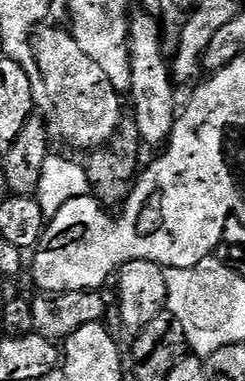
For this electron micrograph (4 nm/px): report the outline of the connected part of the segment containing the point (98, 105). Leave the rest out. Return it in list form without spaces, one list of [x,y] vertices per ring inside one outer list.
[[[40,26],[34,32],[31,47],[41,69],[41,91],[47,94],[47,103],[51,106],[49,123],[54,134],[56,131],[69,146],[80,147],[83,153],[87,153],[110,143],[119,130],[121,95],[107,80],[101,65],[85,57],[85,52],[81,50],[81,45],[77,45],[70,30],[47,26]]]

